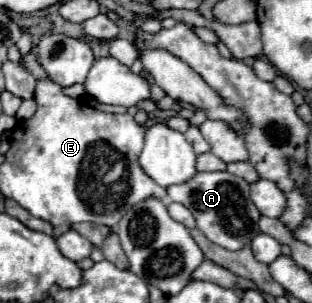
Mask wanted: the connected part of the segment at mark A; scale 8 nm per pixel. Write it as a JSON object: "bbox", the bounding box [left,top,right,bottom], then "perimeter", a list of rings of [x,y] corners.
{"bbox":[166,172,260,250],"perimeter":[[[198,172],[192,180],[184,184],[168,186],[166,194],[168,200],[184,204],[194,214],[196,226],[204,232],[210,242],[226,250],[240,250],[242,246],[248,246],[252,238],[260,232],[260,212],[250,200],[250,184],[230,172]]]}

